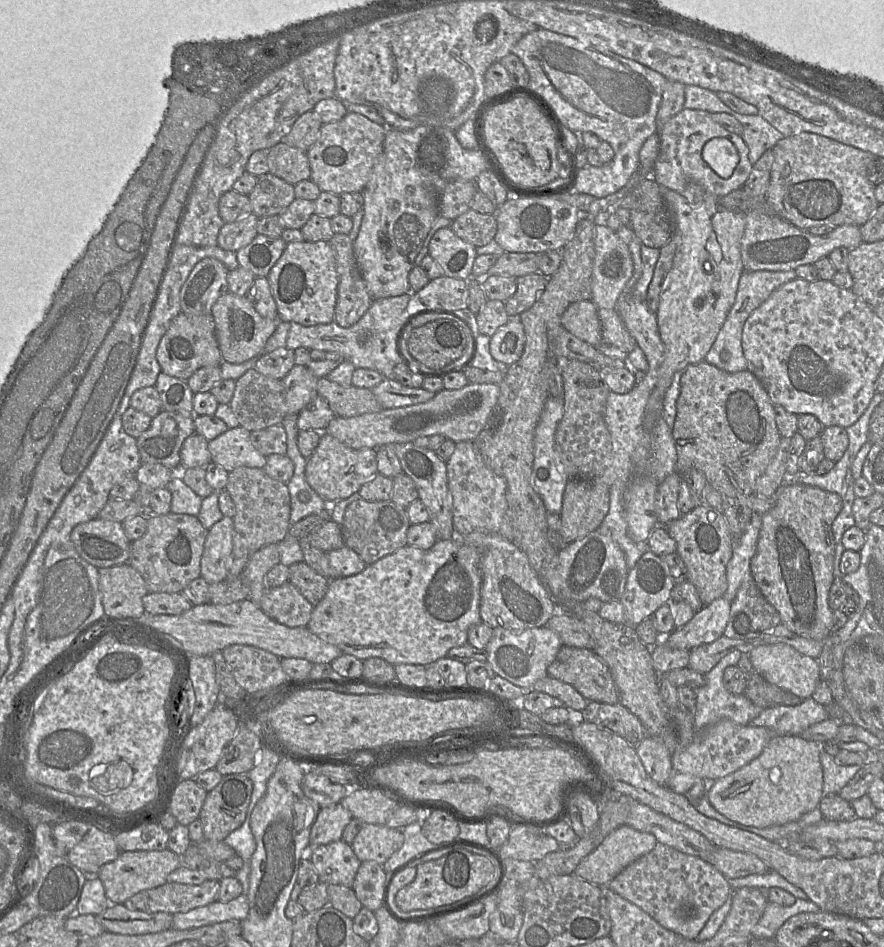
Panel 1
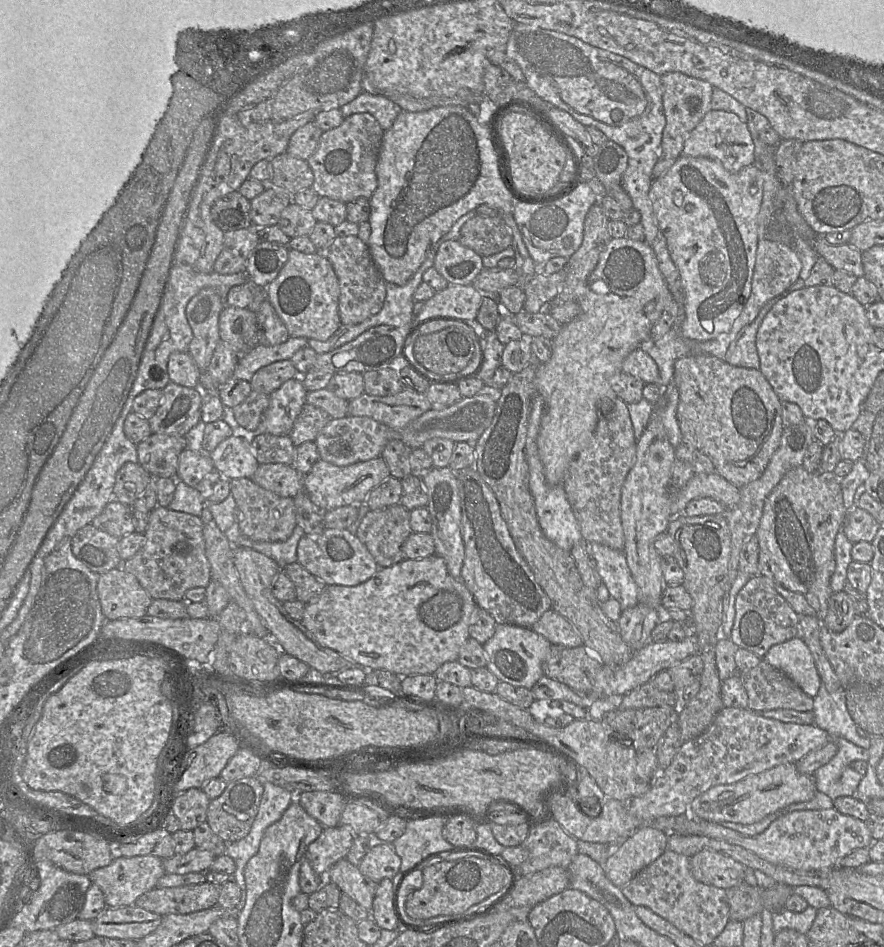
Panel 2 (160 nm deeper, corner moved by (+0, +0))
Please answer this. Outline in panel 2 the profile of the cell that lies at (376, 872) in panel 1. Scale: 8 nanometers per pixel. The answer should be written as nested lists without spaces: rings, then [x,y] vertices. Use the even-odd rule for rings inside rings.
[[[385,878],[378,883],[370,917],[381,929],[403,930],[397,917],[395,895],[393,879]]]

